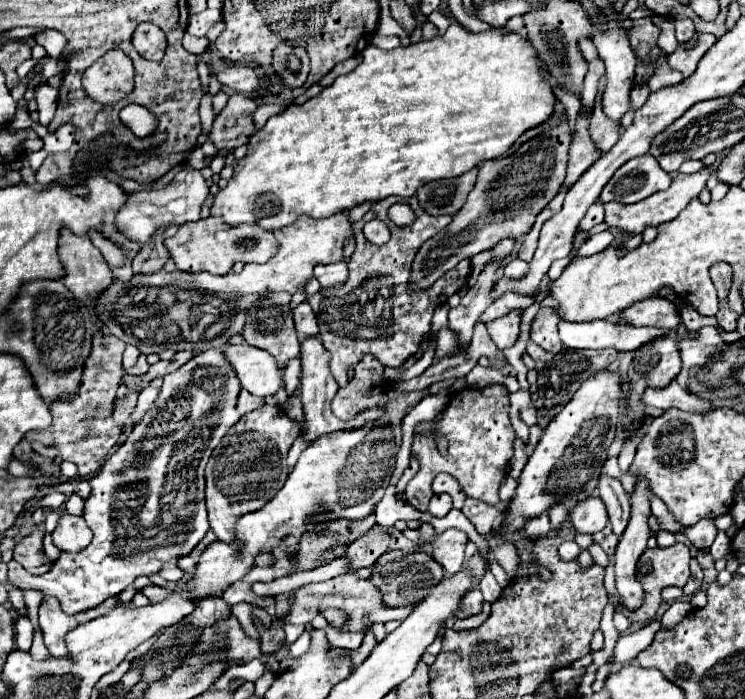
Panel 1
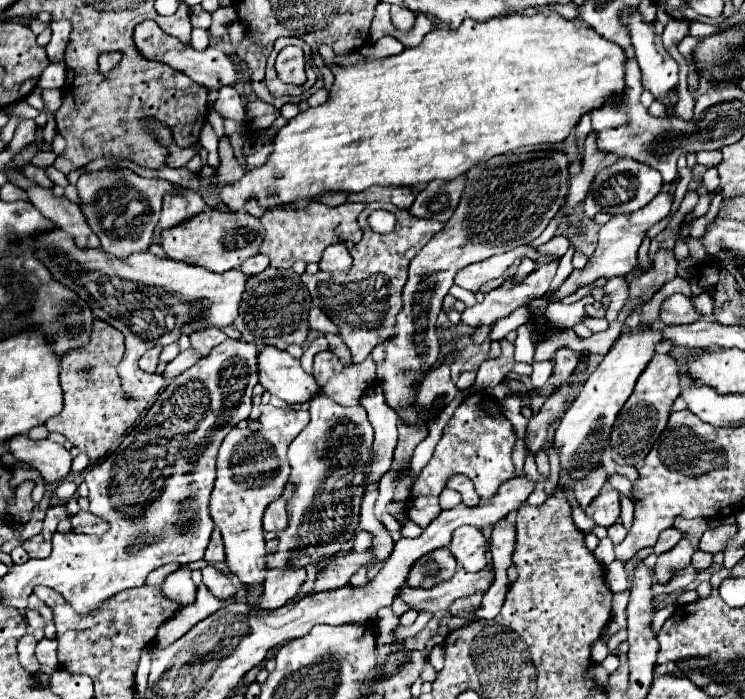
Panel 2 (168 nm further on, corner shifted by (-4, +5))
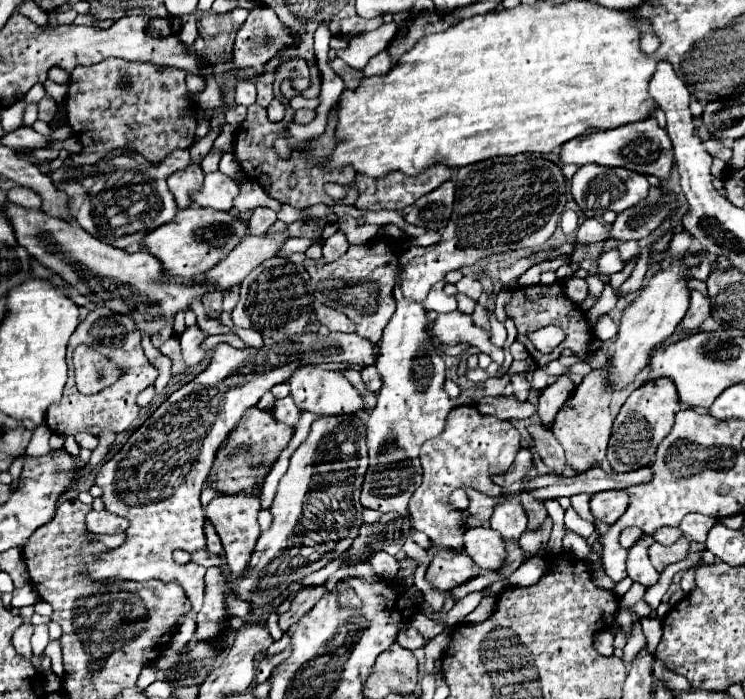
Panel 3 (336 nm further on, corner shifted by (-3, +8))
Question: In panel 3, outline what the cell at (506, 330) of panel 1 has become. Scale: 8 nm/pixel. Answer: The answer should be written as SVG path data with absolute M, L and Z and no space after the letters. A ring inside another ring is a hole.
M606 239L604 247L606 249L616 249L620 253L620 259L622 259L624 265L628 265L640 251L638 241L610 241L610 239Z

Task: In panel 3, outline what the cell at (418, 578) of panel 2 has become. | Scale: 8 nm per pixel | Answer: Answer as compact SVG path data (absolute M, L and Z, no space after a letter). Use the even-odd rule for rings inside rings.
M438 549L426 569L426 581L440 591L454 589L474 575L472 559L466 553L450 553L450 549Z

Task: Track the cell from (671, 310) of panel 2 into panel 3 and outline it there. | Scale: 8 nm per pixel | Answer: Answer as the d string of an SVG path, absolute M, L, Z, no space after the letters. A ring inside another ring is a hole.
M692 291L690 293L690 307L688 307L684 319L680 321L680 327L686 329L686 331L698 329L706 317L710 317L710 303L708 303L708 299L704 295L700 295L698 291Z

